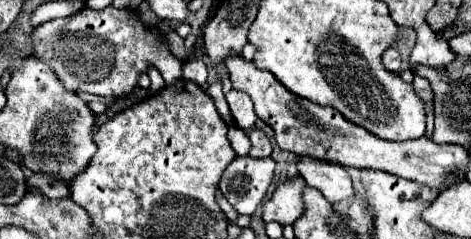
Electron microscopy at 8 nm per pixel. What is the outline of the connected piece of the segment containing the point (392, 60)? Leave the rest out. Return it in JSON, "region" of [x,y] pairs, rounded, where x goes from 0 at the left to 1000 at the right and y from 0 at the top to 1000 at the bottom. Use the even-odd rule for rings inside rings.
{"region":[[[824,205],[824,213],[811,230],[811,264],[815,264],[815,280],[820,280],[824,297],[832,297],[832,305],[845,297],[849,255],[854,255],[854,238],[849,238],[849,222],[845,222],[841,205]]]}

